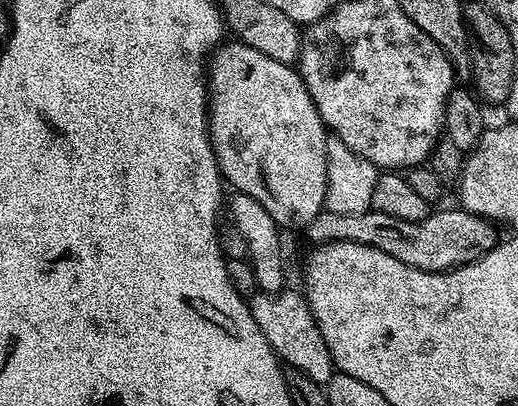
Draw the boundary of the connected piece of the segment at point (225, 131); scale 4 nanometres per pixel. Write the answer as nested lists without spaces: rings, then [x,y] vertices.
[[[224,44],[216,49],[209,61],[209,132],[211,134],[211,146],[215,148],[215,157],[219,161],[219,172],[223,174],[226,184],[230,188],[232,185],[232,190],[257,199],[257,203],[261,203],[261,207],[265,207],[265,211],[269,211],[269,215],[273,215],[276,225],[284,230],[306,230],[307,224],[317,214],[324,212],[325,209],[327,200],[327,138],[329,130],[324,125],[302,77],[292,66],[277,63],[277,59],[269,59],[269,55],[261,55],[261,51],[257,51],[248,45],[234,44]]]

